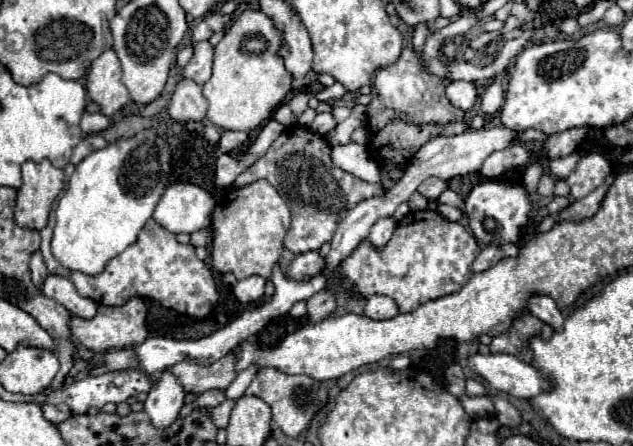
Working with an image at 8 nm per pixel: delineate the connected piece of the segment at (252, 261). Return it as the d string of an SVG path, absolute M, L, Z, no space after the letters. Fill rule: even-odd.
M258 180L254 184L248 184L240 190L234 190L226 194L224 200L220 200L212 214L212 266L218 272L232 272L238 280L250 278L250 276L272 276L272 268L280 262L282 250L284 250L284 214L286 214L286 202L276 192L276 188L266 182Z

